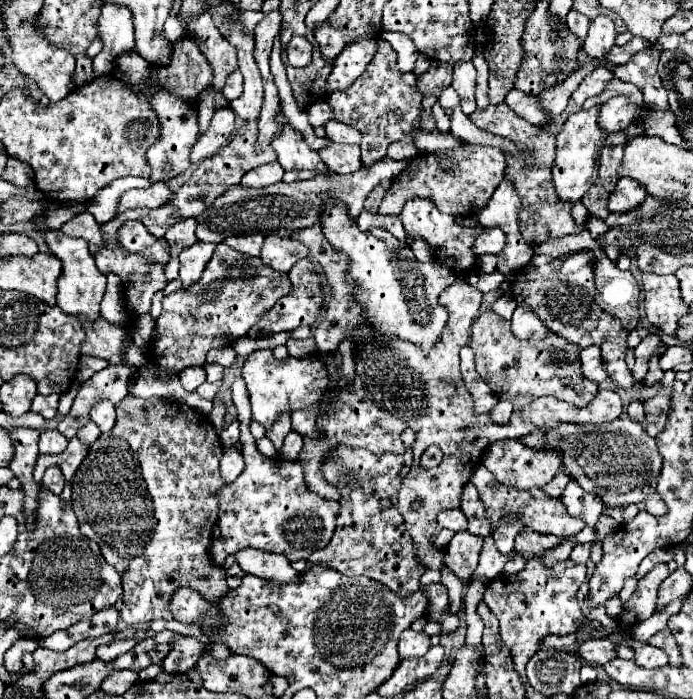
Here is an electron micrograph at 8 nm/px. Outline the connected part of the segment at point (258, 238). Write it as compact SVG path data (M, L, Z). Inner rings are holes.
M247 234L247 236L233 236L225 238L225 244L231 246L237 252L249 254L249 256L259 256L259 250L263 246L263 236L261 234Z

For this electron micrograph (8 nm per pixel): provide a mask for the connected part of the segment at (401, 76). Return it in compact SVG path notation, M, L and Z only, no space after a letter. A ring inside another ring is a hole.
M379 40L377 56L373 58L373 62L369 62L365 72L351 86L347 86L347 90L335 90L327 96L327 102L333 108L333 118L337 122L355 126L363 134L361 140L363 168L385 158L387 146L397 138L403 138L407 132L417 138L419 152L439 152L439 150L451 150L459 146L459 138L455 138L451 132L443 134L439 130L433 130L425 134L417 128L423 96L417 92L415 80L417 80L415 74L399 72L395 50L389 46L389 42Z

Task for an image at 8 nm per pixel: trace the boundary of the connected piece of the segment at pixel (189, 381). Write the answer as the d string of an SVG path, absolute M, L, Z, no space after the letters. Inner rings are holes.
M203 366L185 368L185 370L181 370L179 380L185 390L195 390L197 386L201 386L205 382L205 370L203 370Z

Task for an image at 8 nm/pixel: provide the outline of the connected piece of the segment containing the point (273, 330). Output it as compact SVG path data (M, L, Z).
M303 258L299 260L293 270L289 272L289 278L293 282L293 290L281 298L281 302L277 302L277 306L273 306L273 310L267 310L253 326L253 330L249 330L249 336L251 338L265 338L265 336L271 336L271 334L277 334L277 332L289 332L289 330L295 330L299 326L311 326L317 316L319 316L319 310L323 306L323 294L321 294L321 280L311 264L309 258Z

